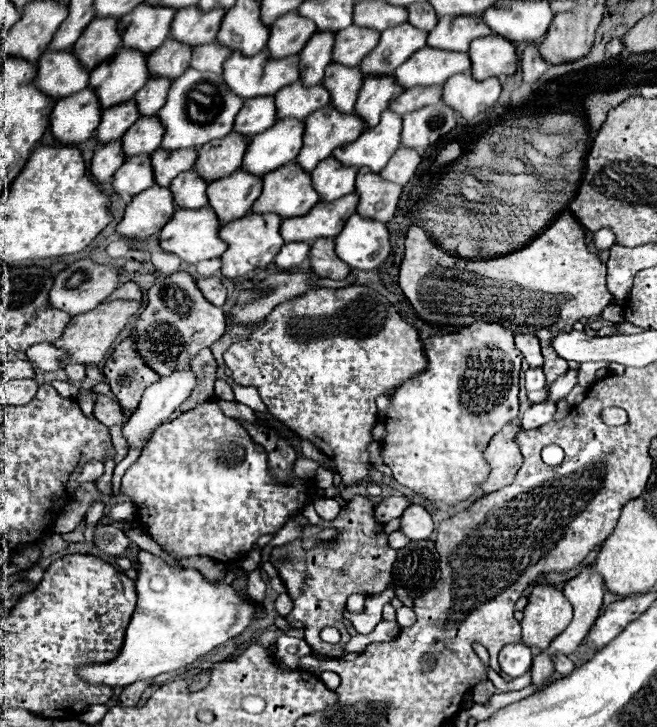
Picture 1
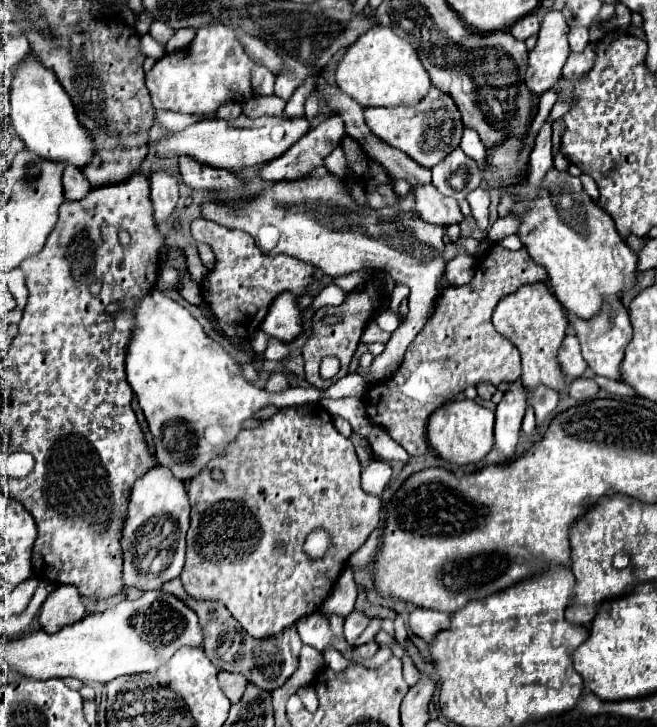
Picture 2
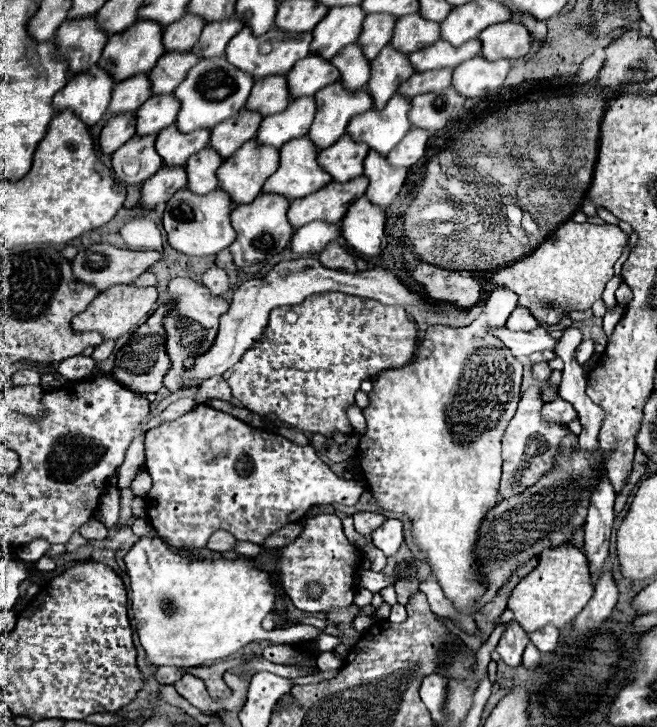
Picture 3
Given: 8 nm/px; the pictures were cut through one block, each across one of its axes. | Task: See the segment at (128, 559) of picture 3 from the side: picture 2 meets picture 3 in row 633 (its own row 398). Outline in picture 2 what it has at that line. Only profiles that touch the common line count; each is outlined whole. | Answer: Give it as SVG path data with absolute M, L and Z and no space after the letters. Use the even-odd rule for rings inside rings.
M154 288L146 294L136 310L136 328L126 354L128 384L138 396L140 408L148 420L158 466L172 470L178 480L190 482L208 468L212 458L226 452L226 446L230 446L242 432L244 420L254 418L264 406L274 404L274 394L268 394L248 382L242 376L242 364L236 362L216 340L212 340L184 306L164 296L160 290Z

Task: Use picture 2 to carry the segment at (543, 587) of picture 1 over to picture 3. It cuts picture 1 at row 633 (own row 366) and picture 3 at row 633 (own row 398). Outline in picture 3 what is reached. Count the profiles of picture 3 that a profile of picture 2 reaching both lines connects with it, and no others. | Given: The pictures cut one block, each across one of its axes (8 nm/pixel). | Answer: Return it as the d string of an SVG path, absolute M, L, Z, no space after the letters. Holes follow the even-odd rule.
M564 544L556 548L548 548L538 556L536 568L524 576L508 598L508 610L514 612L514 620L528 632L536 632L546 624L554 624L556 628L568 626L576 614L588 604L594 594L594 584L590 580L588 560L580 548L574 544Z

